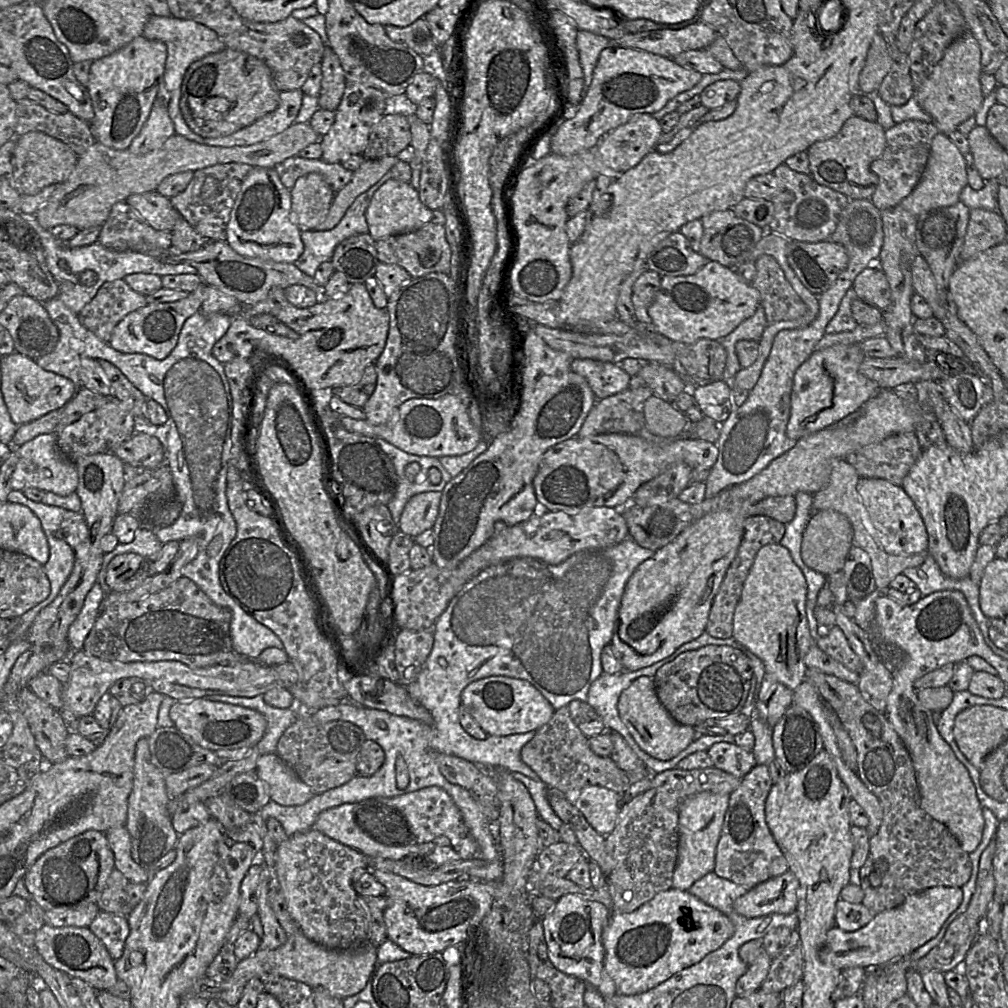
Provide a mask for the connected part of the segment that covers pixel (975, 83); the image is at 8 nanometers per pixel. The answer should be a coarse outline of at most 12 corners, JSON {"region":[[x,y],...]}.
{"region":[[970,31],[915,89],[949,134],[981,108],[981,49]]}

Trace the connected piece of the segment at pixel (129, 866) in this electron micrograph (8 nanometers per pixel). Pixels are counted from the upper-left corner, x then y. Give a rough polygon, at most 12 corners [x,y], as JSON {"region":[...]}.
{"region":[[126,826],[104,833],[114,866],[131,883],[149,874],[132,858]]}

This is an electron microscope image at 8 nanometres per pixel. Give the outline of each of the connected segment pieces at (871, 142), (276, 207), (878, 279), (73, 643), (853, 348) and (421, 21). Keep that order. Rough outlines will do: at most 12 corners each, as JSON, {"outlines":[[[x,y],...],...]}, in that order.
{"outlines":[[[852,115],[807,149],[810,175],[870,199],[885,129]],[[253,168],[225,241],[241,256],[294,263],[303,253],[290,190]],[[866,268],[852,286],[857,299],[885,310],[891,289],[881,268]],[[96,582],[68,629],[72,652],[83,649],[105,597]],[[858,344],[815,351],[795,372],[786,434],[799,440],[880,390]],[[424,18],[384,27],[392,41],[423,57],[439,48]]]}

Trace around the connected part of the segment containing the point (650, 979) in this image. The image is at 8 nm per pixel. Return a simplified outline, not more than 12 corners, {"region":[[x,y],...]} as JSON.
{"region":[[670,888],[602,933],[622,995],[700,962],[731,920]]}

